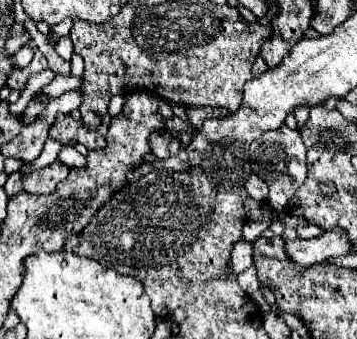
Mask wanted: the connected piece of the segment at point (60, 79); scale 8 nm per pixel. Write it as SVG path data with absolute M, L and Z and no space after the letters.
M56 74L54 80L42 88L42 92L34 94L34 100L42 100L42 96L50 96L50 98L56 98L64 92L70 92L70 90L78 90L82 86L82 78L74 78L74 76L62 76L62 74Z

